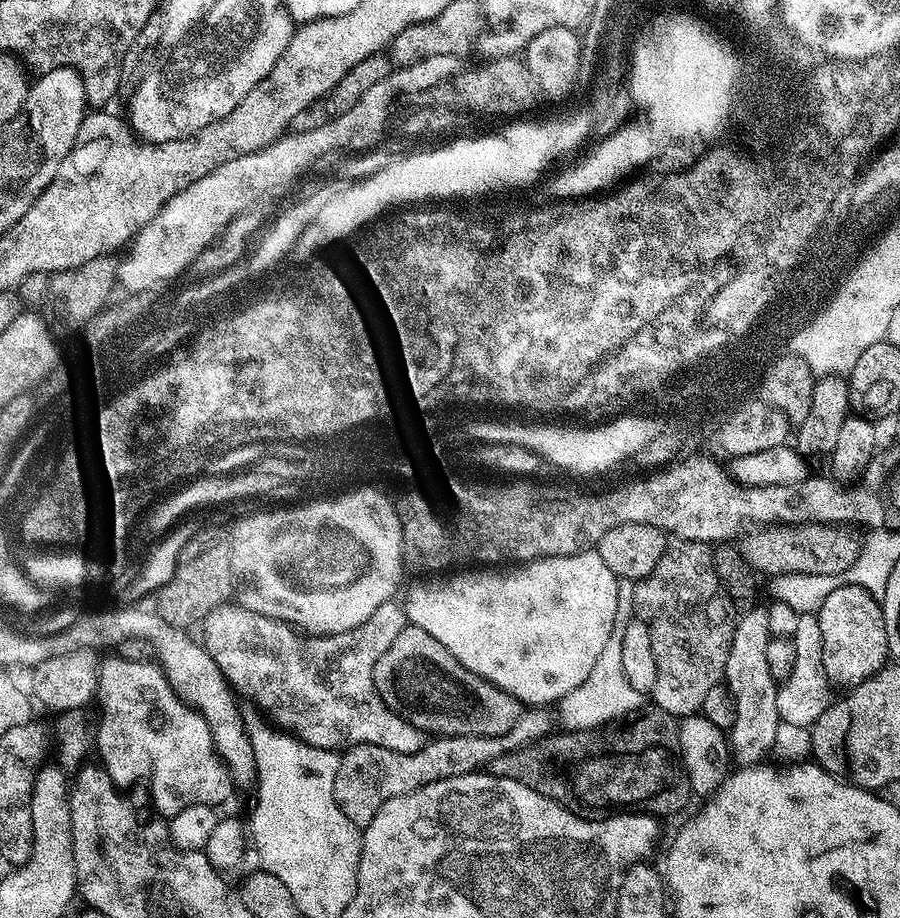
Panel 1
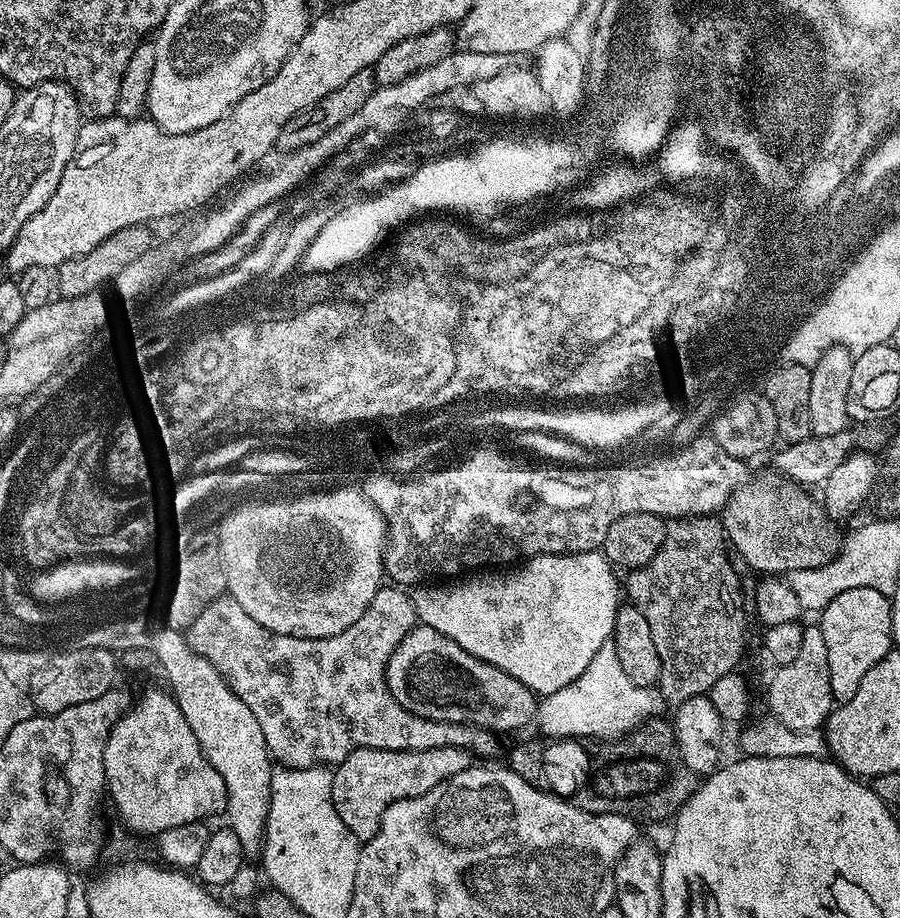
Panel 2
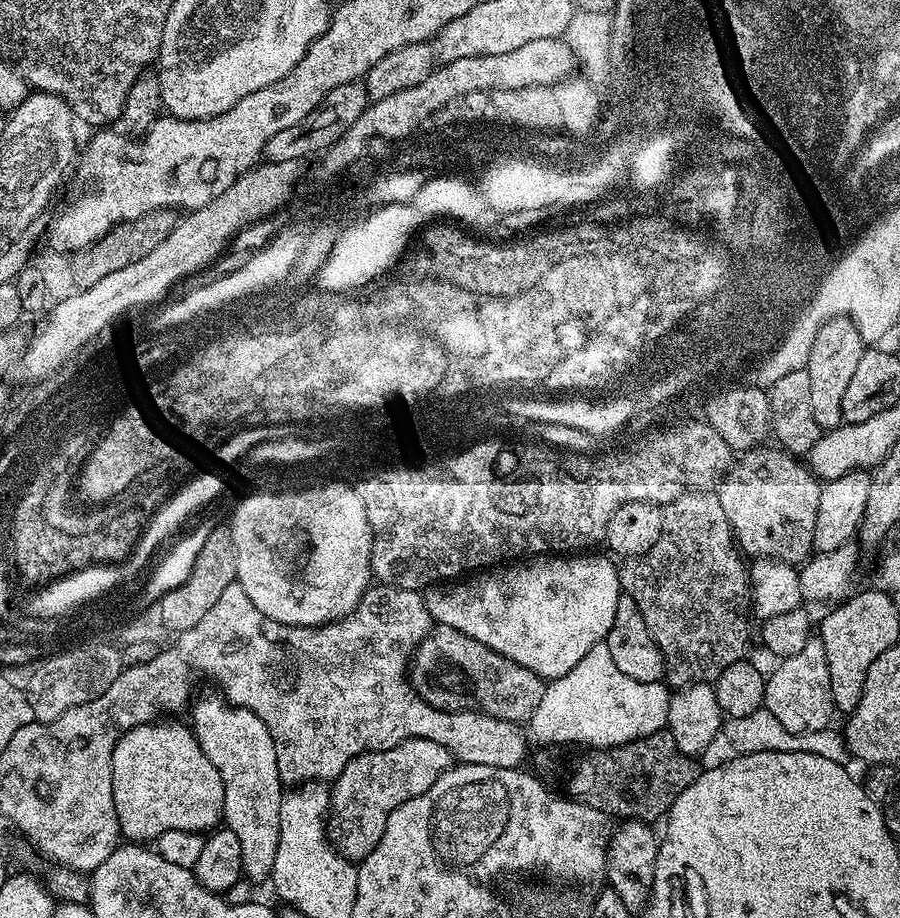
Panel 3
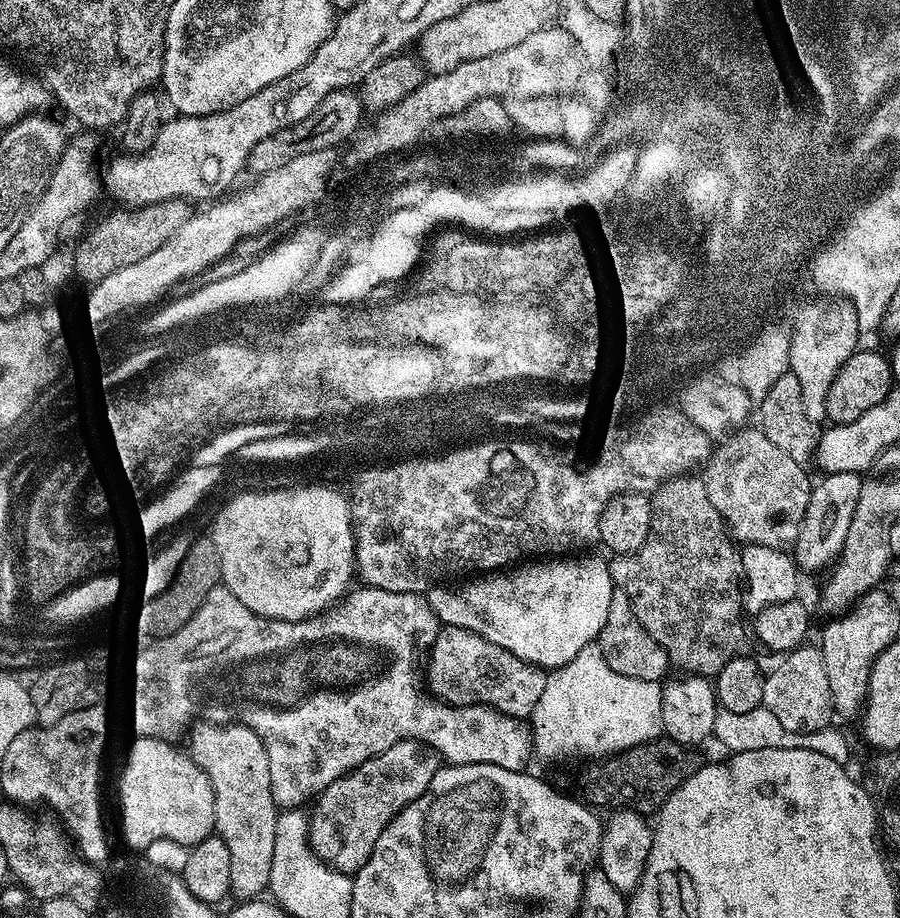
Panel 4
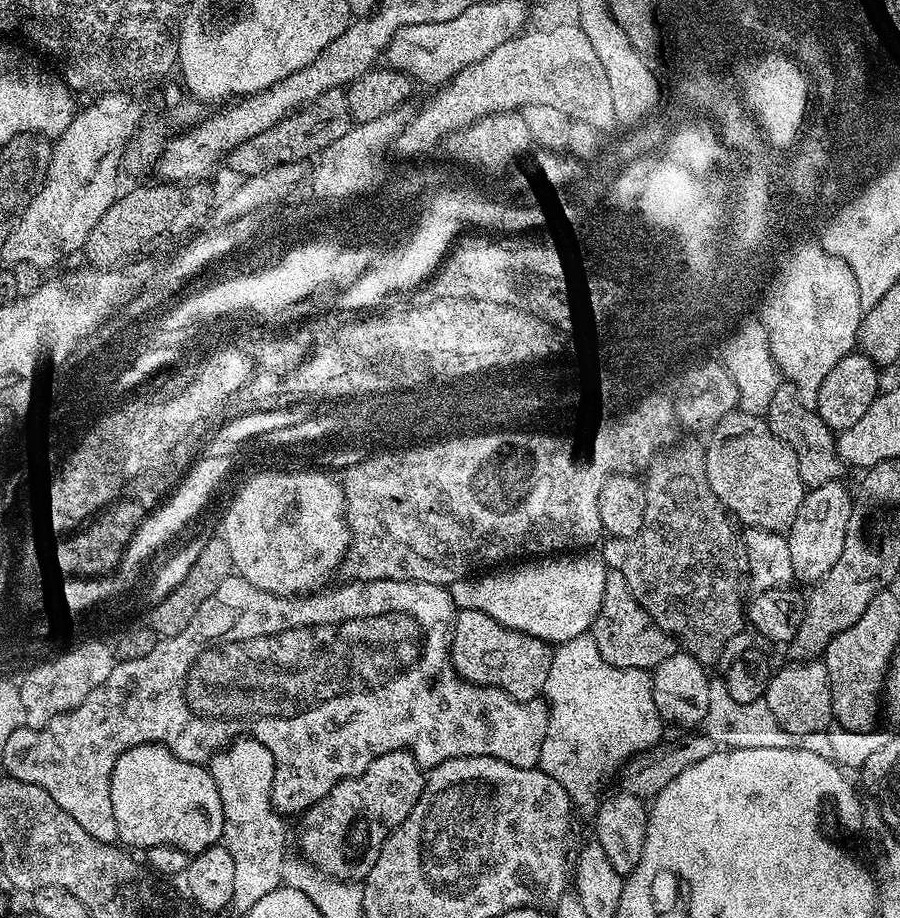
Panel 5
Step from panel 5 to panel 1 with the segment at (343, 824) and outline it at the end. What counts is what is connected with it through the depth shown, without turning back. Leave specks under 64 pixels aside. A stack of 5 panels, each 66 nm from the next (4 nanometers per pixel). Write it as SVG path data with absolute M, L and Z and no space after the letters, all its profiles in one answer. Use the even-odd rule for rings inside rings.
M532 706L527 710L521 711L518 722L514 722L514 726L510 726L510 730L506 734L501 736L446 736L432 738L425 743L422 750L418 750L414 754L402 754L401 752L386 750L382 746L374 746L373 744L354 746L341 755L340 769L334 782L334 798L338 802L342 814L346 814L346 818L350 818L350 822L354 822L357 828L363 830L368 827L368 823L378 814L378 810L382 810L382 806L390 798L398 798L402 794L410 794L414 790L418 790L430 782L438 782L442 778L461 776L462 774L470 774L471 772L487 769L494 758L498 758L507 752L518 750L527 744L533 744L536 740L542 739L543 736L549 735L553 731L552 720L554 724L554 716L553 713L551 716L548 712L551 711L547 707Z

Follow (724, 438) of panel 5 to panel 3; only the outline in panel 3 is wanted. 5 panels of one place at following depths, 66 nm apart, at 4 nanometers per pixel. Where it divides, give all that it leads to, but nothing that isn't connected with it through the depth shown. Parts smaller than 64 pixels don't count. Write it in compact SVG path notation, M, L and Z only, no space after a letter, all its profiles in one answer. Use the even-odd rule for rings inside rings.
M773 449L755 451L746 456L746 463L730 468L717 487L716 497L743 553L796 566L805 563L814 548L811 533L816 525L822 486L799 459Z

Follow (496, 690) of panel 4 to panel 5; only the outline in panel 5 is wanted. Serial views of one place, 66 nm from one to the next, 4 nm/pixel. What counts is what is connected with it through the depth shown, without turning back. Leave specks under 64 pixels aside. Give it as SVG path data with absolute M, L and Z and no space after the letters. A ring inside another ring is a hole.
M482 610L457 611L452 626L450 667L457 677L484 688L500 688L515 700L534 700L543 693L554 648L546 640L503 628Z

